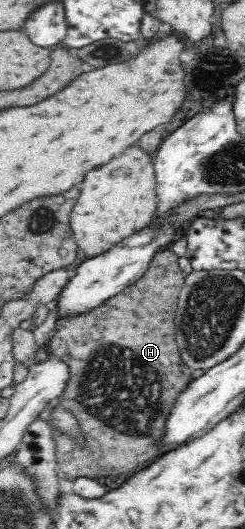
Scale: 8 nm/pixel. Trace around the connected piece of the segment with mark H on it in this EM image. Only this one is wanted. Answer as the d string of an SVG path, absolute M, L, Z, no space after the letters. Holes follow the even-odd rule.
M171 248L157 251L148 264L146 273L123 293L113 296L87 316L55 324L56 331L47 350L65 363L69 363L71 367L68 387L57 401L77 417L87 439L87 448L80 448L76 442L53 428L53 439L57 443L55 456L58 477L73 481L79 477L99 478L126 472L137 473L137 470L167 453L168 449L161 444L161 440L164 440L167 434L169 414L180 392L183 392L190 383L191 373L194 371L183 361L181 351L175 342L174 318L178 307L178 294L186 277L177 260ZM157 282L165 282L167 296L155 294L153 286Z

